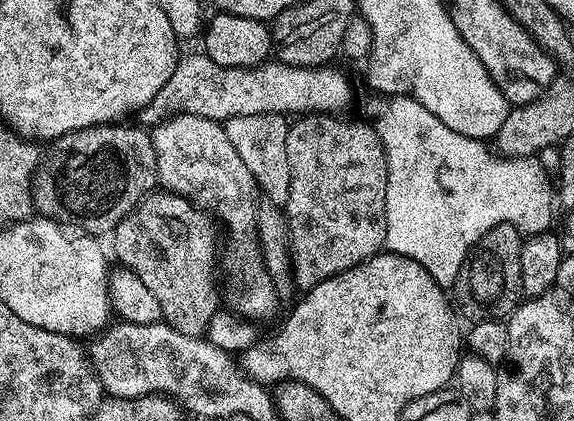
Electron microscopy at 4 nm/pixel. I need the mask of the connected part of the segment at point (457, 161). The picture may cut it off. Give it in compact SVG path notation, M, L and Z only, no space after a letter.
M392 96L387 101L388 105L379 113L379 118L373 121L375 134L381 139L385 159L387 160L387 186L385 187L385 249L386 252L396 253L402 257L413 259L433 275L437 284L450 287L454 286L459 279L459 272L466 266L467 258L475 244L479 242L492 229L498 225L511 225L519 230L520 234L530 235L532 233L546 233L552 228L551 225L551 201L553 205L553 181L547 178L547 173L543 170L543 165L539 162L538 156L529 157L504 157L498 152L486 149L487 145L477 138L469 138L468 135L458 134L445 123L437 119L435 115L421 103L411 96Z

